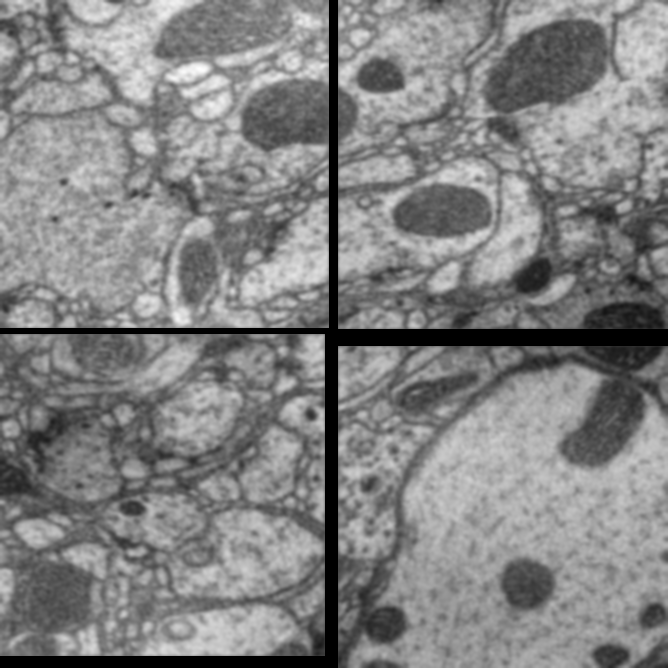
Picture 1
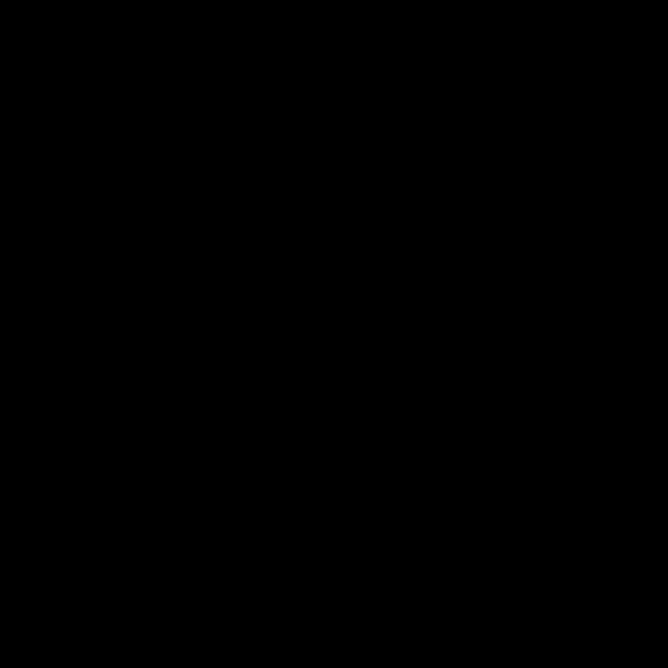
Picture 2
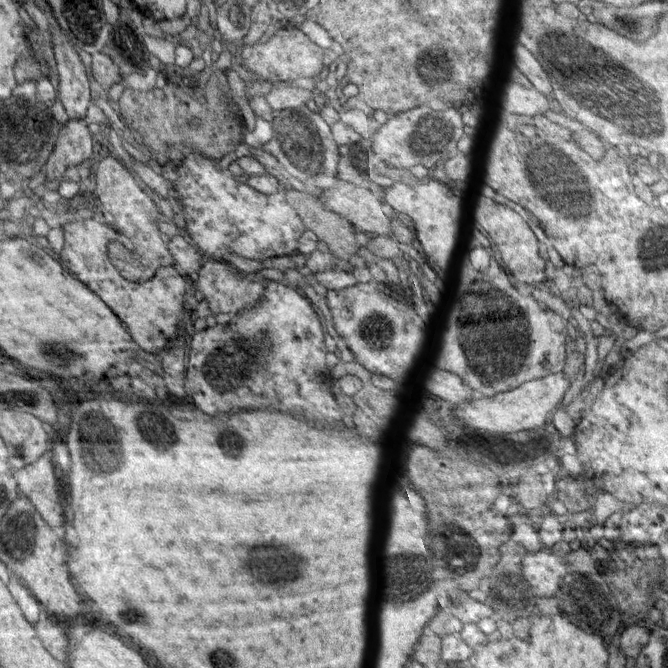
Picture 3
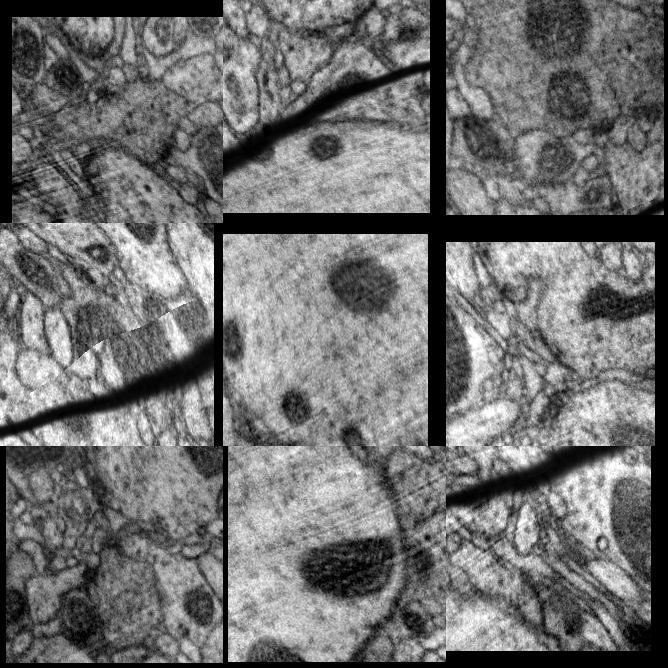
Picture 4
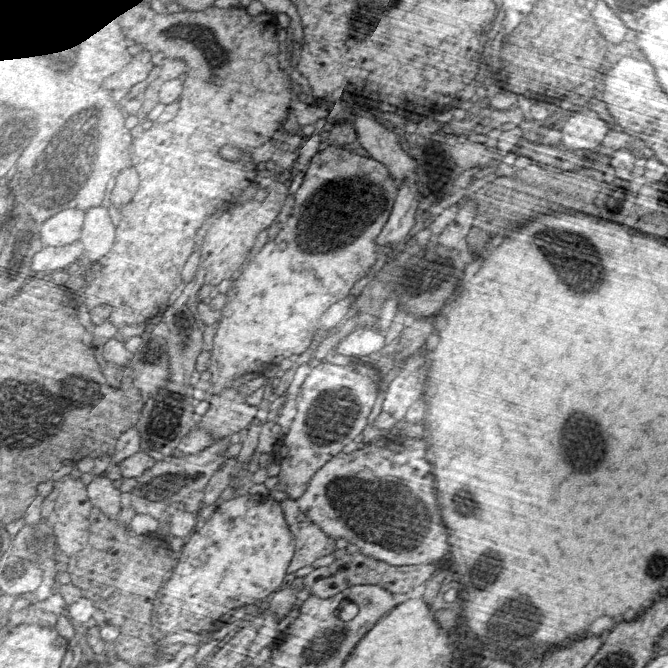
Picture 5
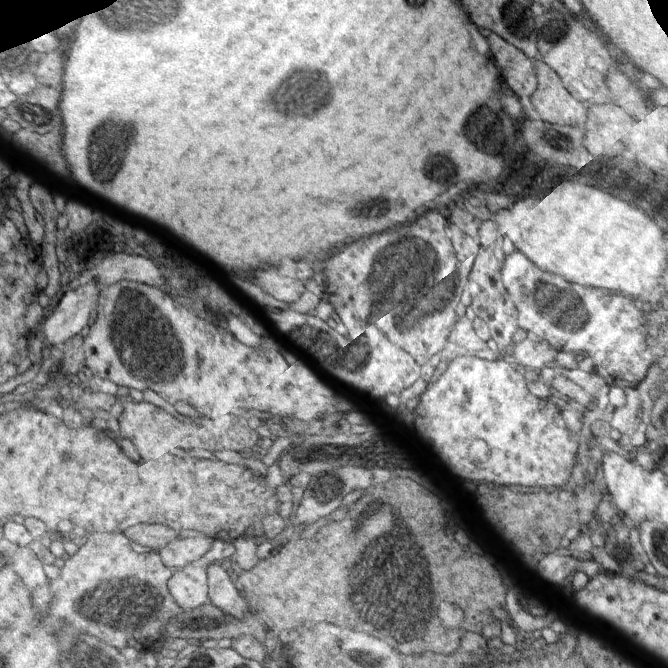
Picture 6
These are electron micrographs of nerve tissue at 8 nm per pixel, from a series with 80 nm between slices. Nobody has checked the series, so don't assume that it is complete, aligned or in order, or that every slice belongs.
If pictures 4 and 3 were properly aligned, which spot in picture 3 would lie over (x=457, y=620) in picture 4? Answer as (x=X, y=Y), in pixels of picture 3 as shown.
(x=362, y=455)

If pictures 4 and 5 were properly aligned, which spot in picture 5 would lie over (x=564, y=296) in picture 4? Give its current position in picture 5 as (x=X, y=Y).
(x=226, y=126)

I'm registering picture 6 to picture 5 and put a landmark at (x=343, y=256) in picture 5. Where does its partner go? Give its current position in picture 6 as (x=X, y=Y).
(x=189, y=327)

